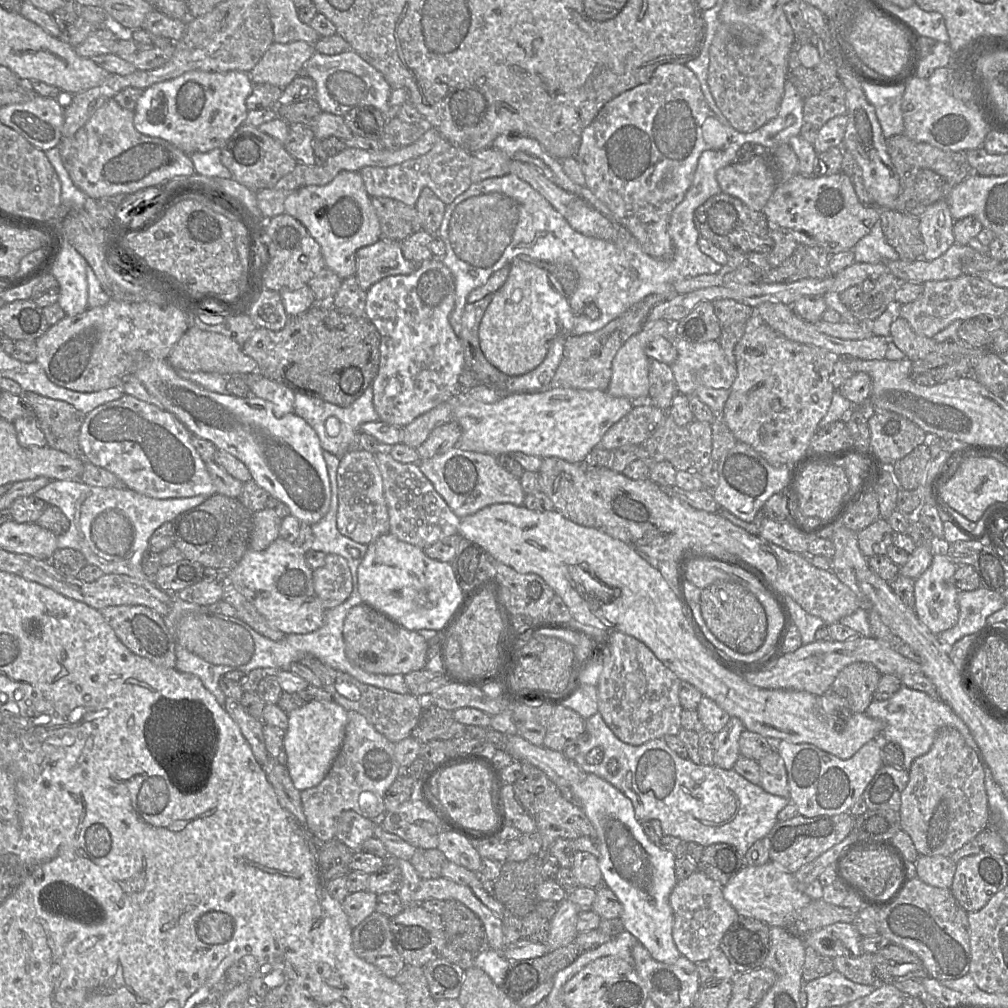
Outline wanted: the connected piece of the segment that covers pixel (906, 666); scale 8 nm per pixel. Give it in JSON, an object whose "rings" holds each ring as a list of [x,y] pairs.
{"rings":[[[855,635],[845,641],[814,641],[802,645],[793,652],[782,654],[767,671],[746,673],[741,677],[749,684],[762,689],[805,691],[821,696],[831,689],[838,673],[855,662],[870,663],[879,670],[881,675],[901,677],[909,673],[922,672],[921,665],[896,652],[892,642]]]}

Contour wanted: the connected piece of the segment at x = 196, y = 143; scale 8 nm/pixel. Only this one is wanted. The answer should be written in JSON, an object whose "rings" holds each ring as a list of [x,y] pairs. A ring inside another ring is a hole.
{"rings":[[[189,71],[143,90],[134,109],[133,125],[146,136],[163,139],[185,154],[221,148],[247,117],[245,101],[253,82],[241,71]]]}

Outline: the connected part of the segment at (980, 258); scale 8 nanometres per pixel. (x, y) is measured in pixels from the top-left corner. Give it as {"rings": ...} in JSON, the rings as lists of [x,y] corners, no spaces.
{"rings":[[[955,243],[944,254],[933,261],[902,261],[899,259],[880,263],[883,263],[888,271],[903,282],[924,284],[928,281],[950,280],[962,275],[979,274],[994,269],[1001,262],[991,258],[989,255],[983,255],[977,252],[969,245],[959,245]]]}

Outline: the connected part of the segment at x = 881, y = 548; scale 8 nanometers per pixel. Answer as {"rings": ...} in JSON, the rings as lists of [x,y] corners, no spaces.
{"rings":[[[879,518],[868,527],[858,531],[857,541],[862,555],[865,558],[886,555],[888,547],[892,545],[893,532],[884,518]]]}

